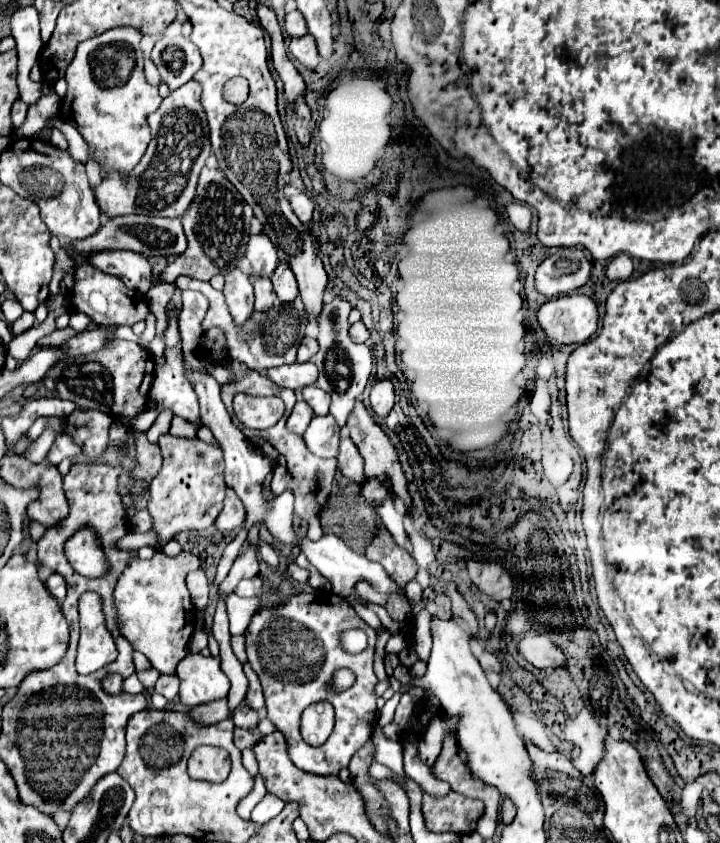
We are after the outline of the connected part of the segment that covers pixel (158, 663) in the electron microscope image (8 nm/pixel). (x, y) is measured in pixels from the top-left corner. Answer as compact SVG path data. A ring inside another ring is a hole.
M158 552L152 560L132 560L118 578L114 600L120 612L122 632L134 650L142 652L160 674L174 676L176 664L188 654L196 624L196 614L192 612L196 612L196 608L186 586L186 576L200 568L200 558L192 552L182 552L174 558Z

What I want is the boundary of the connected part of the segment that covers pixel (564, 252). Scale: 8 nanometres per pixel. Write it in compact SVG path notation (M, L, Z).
M560 248L536 270L536 290L548 298L574 292L590 278L592 264L580 248Z

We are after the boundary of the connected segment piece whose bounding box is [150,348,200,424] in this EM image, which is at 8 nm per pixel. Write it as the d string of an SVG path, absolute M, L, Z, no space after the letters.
M166 348L164 354L166 366L156 366L150 398L158 402L160 412L168 408L174 416L182 416L188 422L196 424L196 420L200 420L200 408L192 386L188 384L188 380L184 380L184 368L180 364L182 352L168 352Z

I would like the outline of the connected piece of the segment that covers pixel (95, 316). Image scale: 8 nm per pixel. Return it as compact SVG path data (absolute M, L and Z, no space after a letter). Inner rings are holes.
M80 265L76 270L76 284L74 290L70 292L70 302L72 308L78 312L88 314L94 324L126 324L132 326L138 320L144 320L148 314L148 298L142 294L134 294L128 290L116 276L104 274L92 265Z

